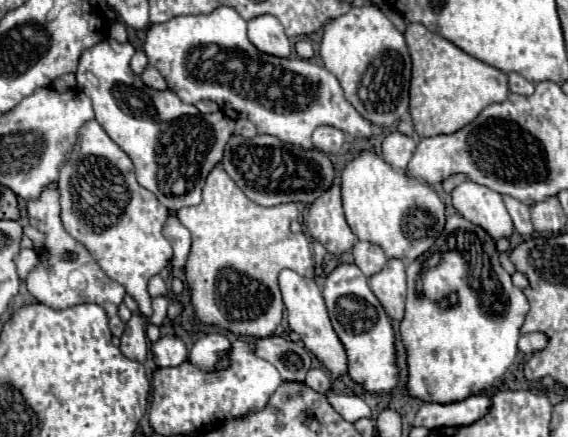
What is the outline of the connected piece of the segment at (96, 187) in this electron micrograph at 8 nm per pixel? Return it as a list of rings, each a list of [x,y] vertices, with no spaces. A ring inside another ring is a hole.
[[[95,119],[79,129],[79,139],[69,161],[61,169],[57,187],[61,193],[61,219],[67,233],[83,243],[101,269],[113,281],[121,283],[139,303],[139,313],[129,319],[119,349],[125,357],[143,363],[147,355],[145,327],[151,317],[147,281],[171,261],[171,243],[163,237],[169,209],[161,205],[151,191],[139,187],[131,159],[109,139]]]

